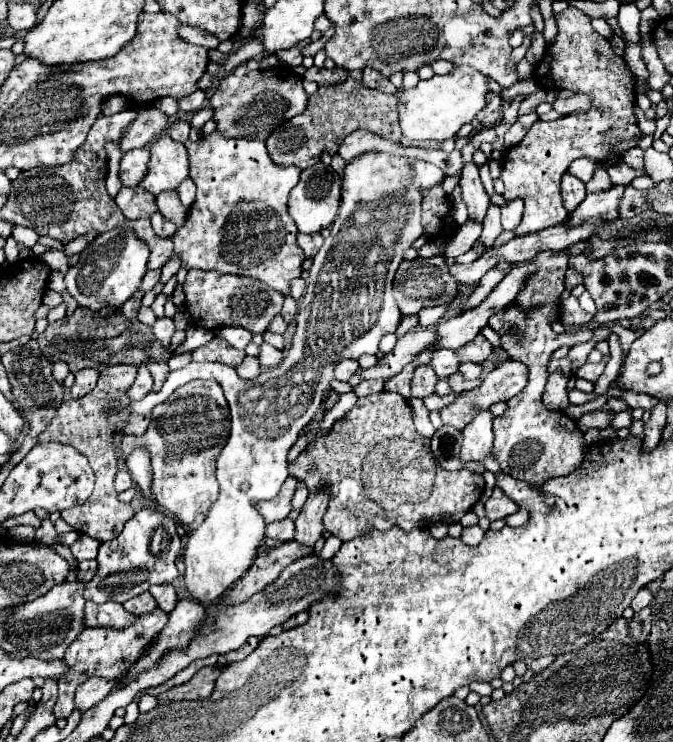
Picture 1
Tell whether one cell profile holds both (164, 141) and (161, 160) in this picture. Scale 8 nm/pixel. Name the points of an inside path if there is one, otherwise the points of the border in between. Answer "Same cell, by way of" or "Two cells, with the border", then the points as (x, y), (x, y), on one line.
Same cell, by way of (164, 151)

